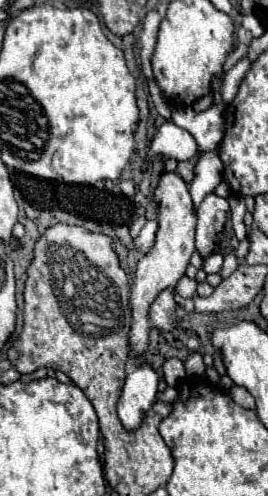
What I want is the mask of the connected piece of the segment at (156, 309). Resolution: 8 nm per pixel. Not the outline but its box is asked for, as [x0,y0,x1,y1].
[149,290,177,332]

